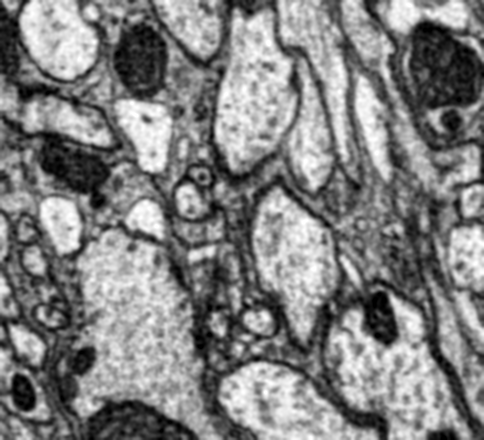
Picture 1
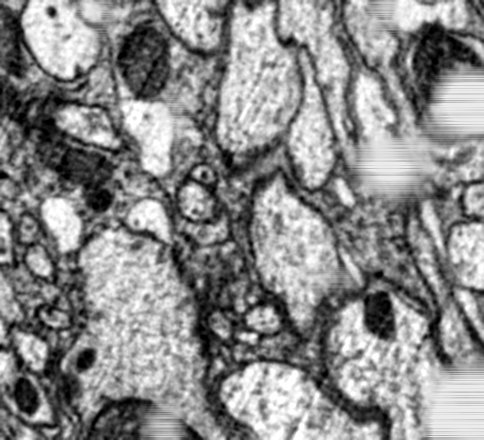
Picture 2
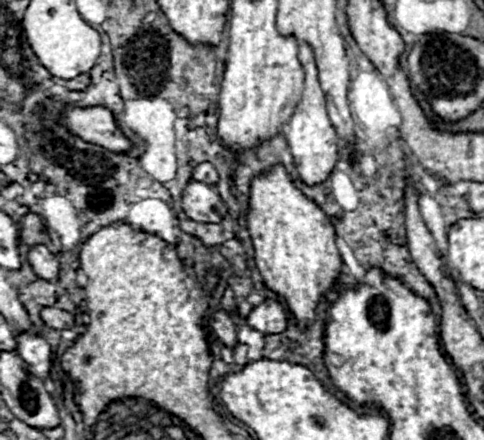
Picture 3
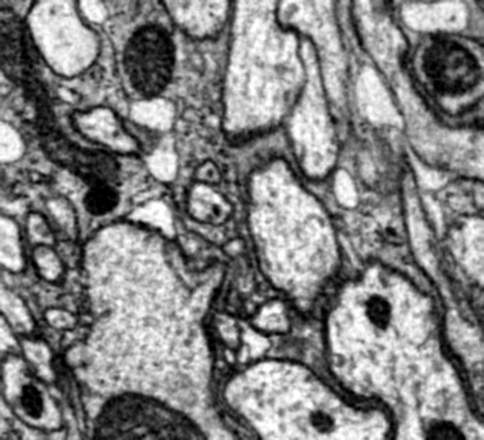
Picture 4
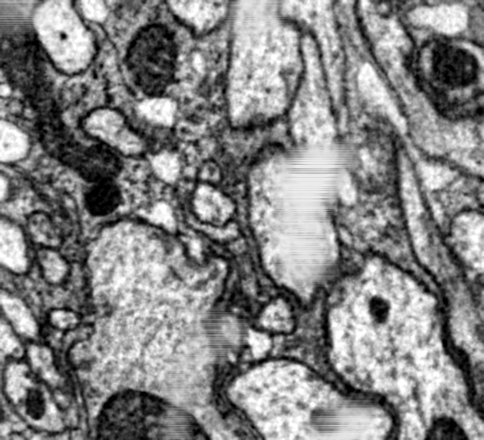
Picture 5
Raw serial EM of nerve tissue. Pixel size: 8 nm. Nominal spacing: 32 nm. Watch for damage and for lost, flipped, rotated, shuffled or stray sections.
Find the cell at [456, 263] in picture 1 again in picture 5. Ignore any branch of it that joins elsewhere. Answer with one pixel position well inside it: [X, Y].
[479, 239]

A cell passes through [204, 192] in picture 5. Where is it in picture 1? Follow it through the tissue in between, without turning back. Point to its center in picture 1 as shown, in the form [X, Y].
[189, 202]

